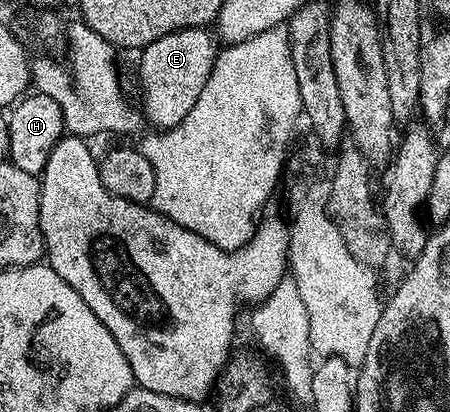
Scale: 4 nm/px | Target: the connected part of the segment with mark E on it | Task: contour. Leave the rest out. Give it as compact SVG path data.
M189 27L168 33L141 48L138 59L138 83L142 86L140 111L154 129L180 125L196 105L196 97L208 85L214 59L220 50L215 36L205 27Z

